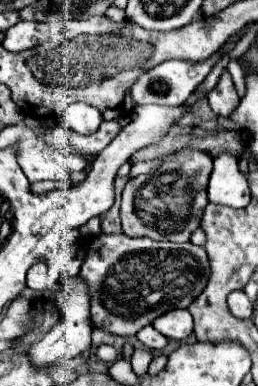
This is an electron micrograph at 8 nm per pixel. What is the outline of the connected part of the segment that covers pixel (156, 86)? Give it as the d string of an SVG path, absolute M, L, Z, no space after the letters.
M216 53L212 57L208 57L206 61L164 61L160 65L156 65L154 69L146 71L144 75L140 75L140 79L136 79L136 83L132 83L130 87L130 95L134 105L146 105L146 103L154 103L154 105L168 105L168 107L178 107L184 105L188 101L188 97L196 91L196 87L206 79L206 75L212 71L212 67L218 63L218 59L222 57L222 53Z

